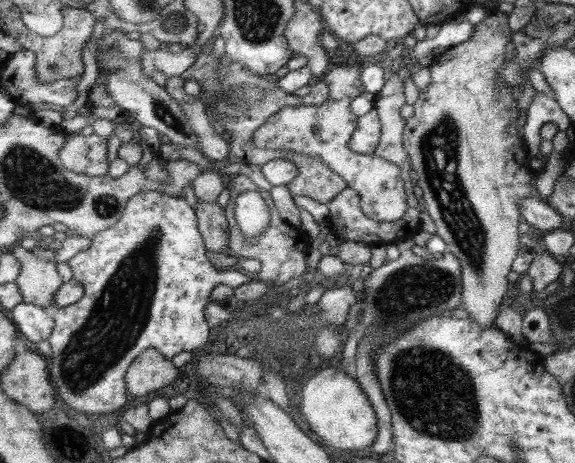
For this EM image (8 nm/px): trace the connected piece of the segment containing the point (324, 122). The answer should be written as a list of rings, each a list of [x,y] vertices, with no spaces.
[[[335,65],[321,77],[329,87],[329,97],[320,106],[285,106],[253,133],[253,144],[259,148],[295,150],[319,156],[337,175],[340,175],[349,188],[360,196],[360,207],[375,221],[397,221],[408,206],[405,191],[404,169],[396,166],[388,157],[373,154],[360,154],[349,148],[349,139],[357,127],[358,117],[349,113],[349,101],[365,91],[360,75],[361,69],[355,65]]]

